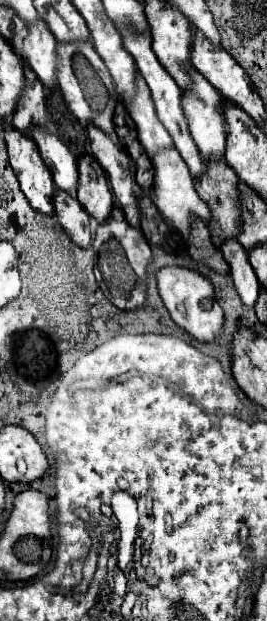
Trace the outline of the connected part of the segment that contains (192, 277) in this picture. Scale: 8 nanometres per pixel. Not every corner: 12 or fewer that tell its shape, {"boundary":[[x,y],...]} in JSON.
{"boundary":[[158,271],[158,293],[176,325],[200,343],[224,333],[206,277]]}

